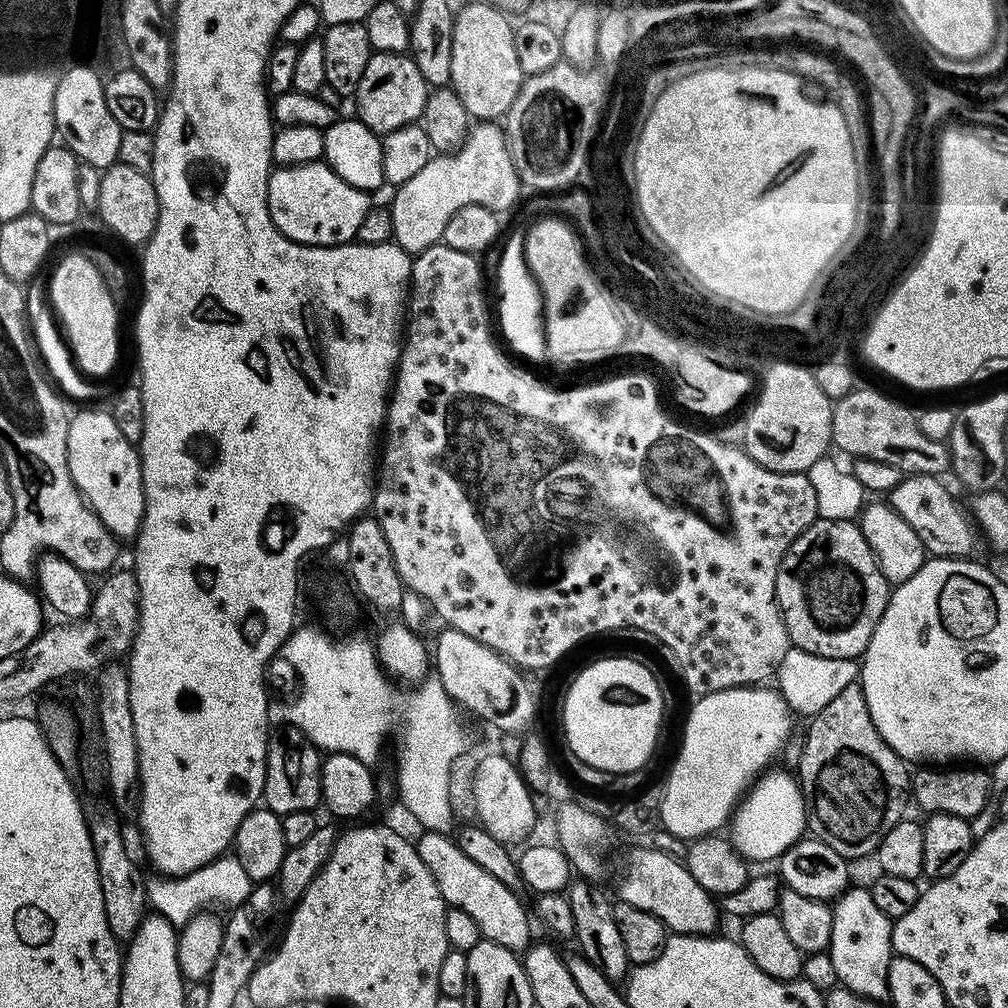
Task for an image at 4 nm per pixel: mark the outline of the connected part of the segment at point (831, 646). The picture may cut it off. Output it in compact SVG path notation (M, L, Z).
M816 519L786 550L778 570L776 601L788 636L795 647L822 658L863 657L870 638L888 605L890 585L876 565L874 554L862 534L859 523L851 520Z

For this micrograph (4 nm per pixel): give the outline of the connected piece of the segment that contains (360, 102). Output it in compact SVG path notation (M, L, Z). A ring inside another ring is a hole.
M373 51L370 62L366 62L362 82L358 82L354 103L360 111L357 112L359 120L372 132L383 134L417 123L424 112L429 93L430 85L411 55Z

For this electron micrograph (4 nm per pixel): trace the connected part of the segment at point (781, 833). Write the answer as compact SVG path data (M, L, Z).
M776 772L766 776L762 785L754 789L748 801L740 808L740 840L735 841L736 849L749 862L779 858L793 843L806 832L806 813L804 796L800 792L797 777L783 776Z

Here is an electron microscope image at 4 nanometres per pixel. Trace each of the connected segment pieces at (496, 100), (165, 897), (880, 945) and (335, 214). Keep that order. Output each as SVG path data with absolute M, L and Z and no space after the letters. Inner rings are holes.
M490 2L468 4L454 17L450 87L461 99L469 117L480 122L499 121L508 115L526 77L519 65L513 25L508 25L509 17Z
M234 854L216 857L204 867L188 875L163 877L154 874L145 881L149 907L159 916L166 918L173 927L181 928L192 917L212 904L224 902L228 908L240 905L251 894L254 883L244 871Z
M849 887L831 905L832 933L827 954L834 962L834 974L843 987L867 1000L888 1000L888 971L892 951L893 921L878 908L867 887Z
M323 162L286 164L268 177L268 209L274 226L295 244L331 248L356 240L358 226L370 207L369 193L342 182L338 174Z

